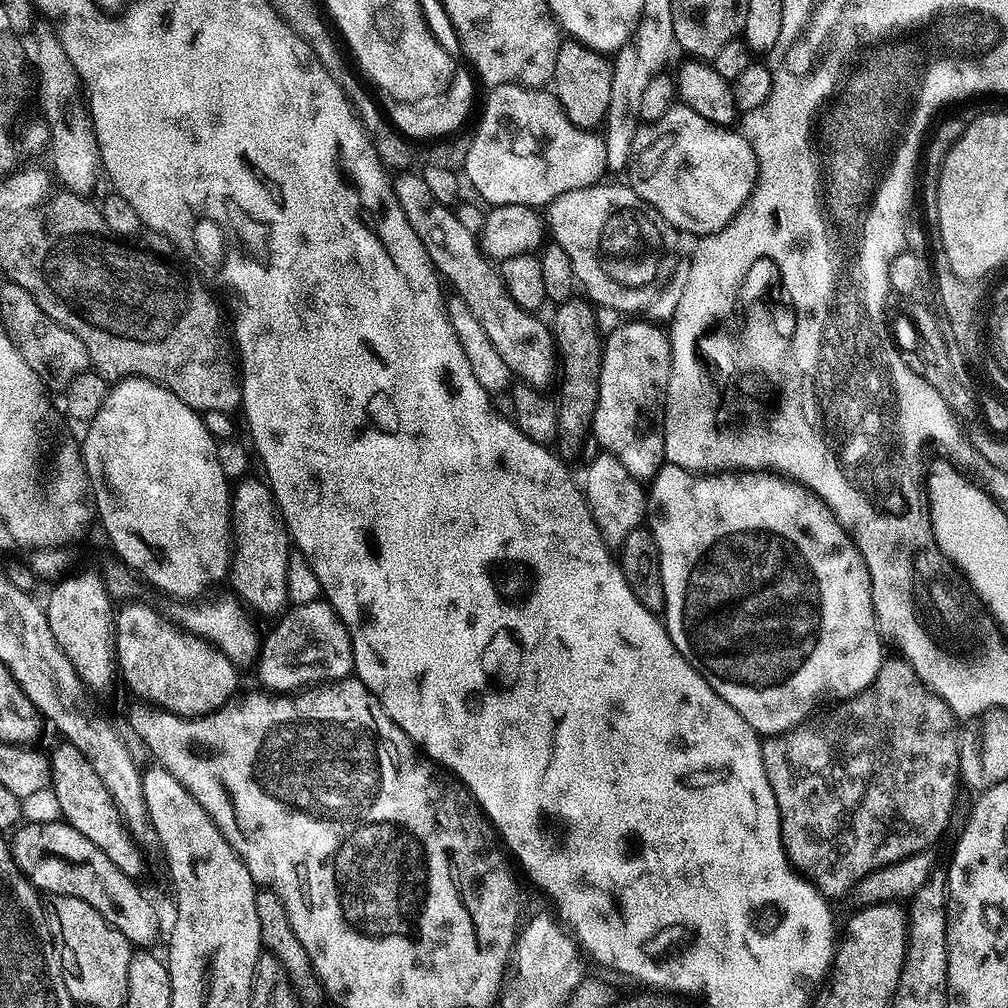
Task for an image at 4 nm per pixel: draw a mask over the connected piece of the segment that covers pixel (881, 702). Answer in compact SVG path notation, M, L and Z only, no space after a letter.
M903 658L885 659L880 665L880 670L874 682L866 690L862 690L849 700L837 703L836 708L824 721L820 728L808 728L801 726L784 732L781 736L769 736L762 743L762 762L766 766L766 778L770 782L770 790L774 790L774 798L778 802L778 814L780 815L780 829L782 830L782 842L784 849L797 872L808 877L816 885L824 897L835 902L839 896L844 896L852 887L856 888L872 872L879 868L890 866L918 854L936 844L935 840L948 828L948 819L952 816L952 807L956 804L956 787L961 787L960 759L960 728L958 719L946 706L946 702L932 691L928 685L919 680L918 674L909 666Z

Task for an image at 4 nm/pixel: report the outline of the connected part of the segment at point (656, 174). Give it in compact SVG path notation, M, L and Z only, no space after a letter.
M673 106L660 120L645 123L637 131L631 172L630 186L647 204L673 228L684 234L693 232L693 237L699 238L725 228L739 214L756 189L760 162L743 131L710 122L690 107Z

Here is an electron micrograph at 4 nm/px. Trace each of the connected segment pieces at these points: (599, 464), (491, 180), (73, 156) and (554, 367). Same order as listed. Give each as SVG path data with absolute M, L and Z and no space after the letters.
M601 451L598 456L586 464L588 473L582 476L584 496L594 514L594 522L604 535L609 546L619 546L630 534L630 530L641 527L646 520L646 488L641 481L626 470L619 458L608 451Z
M498 84L498 85L495 85L495 87L493 87L491 89L491 91L489 91L489 92L492 92L492 93L489 94L488 101L486 101L484 104L484 117L481 118L480 125L477 126L476 132L473 131L471 133L472 145L470 146L469 153L466 154L465 162L462 167L462 172L463 172L463 175L466 177L466 180L467 180L466 175L468 175L468 180L470 183L472 183L473 190L476 191L477 194L480 195L481 198L485 200L484 201L484 200L480 199L481 201L483 201L483 203L485 205L495 206L497 204L531 204L533 206L547 206L547 204L549 202L551 202L551 200L553 200L554 198L558 198L567 189L577 187L578 182L596 182L596 181L599 181L601 179L601 177L603 177L600 175L602 175L602 174L605 175L605 172L606 172L606 146L604 145L603 139L601 139L601 137L599 135L597 135L597 133L595 131L585 130L585 129L579 128L578 126L574 126L574 122L570 122L570 118L562 110L562 106L559 104L559 102L556 101L556 97L555 97L555 95L553 95L553 93L551 91L541 90L538 88L524 88L520 84Z
M40 18L32 28L32 33L23 37L24 59L36 67L36 76L40 79L40 108L48 126L48 140L55 177L65 189L77 194L88 194L102 176L100 162L100 143L96 137L96 128L92 124L92 113L88 111L88 101L78 70L58 38L58 30L51 20Z
M408 170L397 171L391 177L392 189L398 198L398 206L402 206L402 214L406 214L406 222L414 226L414 234L418 234L422 246L426 246L426 254L430 254L437 273L456 287L455 295L466 301L470 312L478 318L496 350L502 354L513 377L539 388L548 386L544 384L551 380L553 383L558 372L558 361L551 327L545 321L543 324L539 315L525 311L514 302L514 298L510 298L499 267L485 256L478 236L462 226L453 209L442 206L442 202L430 194L430 186L423 175L419 171L404 171Z

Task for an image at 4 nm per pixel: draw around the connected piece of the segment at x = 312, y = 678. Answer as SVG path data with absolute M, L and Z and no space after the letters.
M321 598L289 607L275 624L276 629L268 640L266 636L268 664L255 665L261 689L272 694L295 694L313 686L349 679L354 670L353 644L347 626L327 600Z

